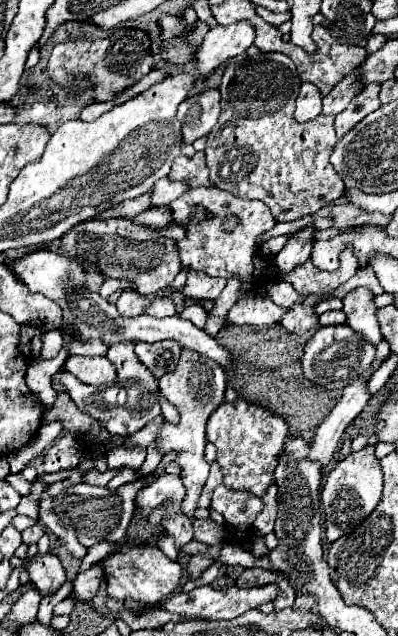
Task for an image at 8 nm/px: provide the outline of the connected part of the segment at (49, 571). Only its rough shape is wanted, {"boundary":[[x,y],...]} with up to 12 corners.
{"boundary":[[51,552],[27,564],[39,592],[57,590],[65,582],[59,558]]}

